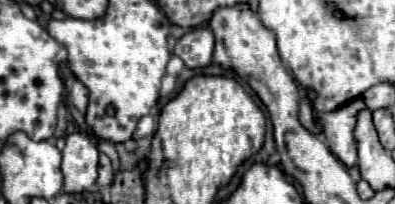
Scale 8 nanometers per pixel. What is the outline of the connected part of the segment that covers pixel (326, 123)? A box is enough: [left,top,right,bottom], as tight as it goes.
[321,100,357,166]

